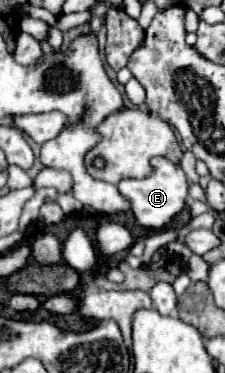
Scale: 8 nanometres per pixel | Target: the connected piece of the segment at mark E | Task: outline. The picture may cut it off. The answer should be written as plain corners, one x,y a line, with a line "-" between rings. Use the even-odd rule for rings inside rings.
155,158
153,168
155,172
151,174
151,178
145,178
145,180
127,178
127,180
121,180
117,186
119,186
119,192
131,200
131,210
139,225
148,230
159,230
184,208
185,198
187,198
187,176
181,170
181,166
165,158

